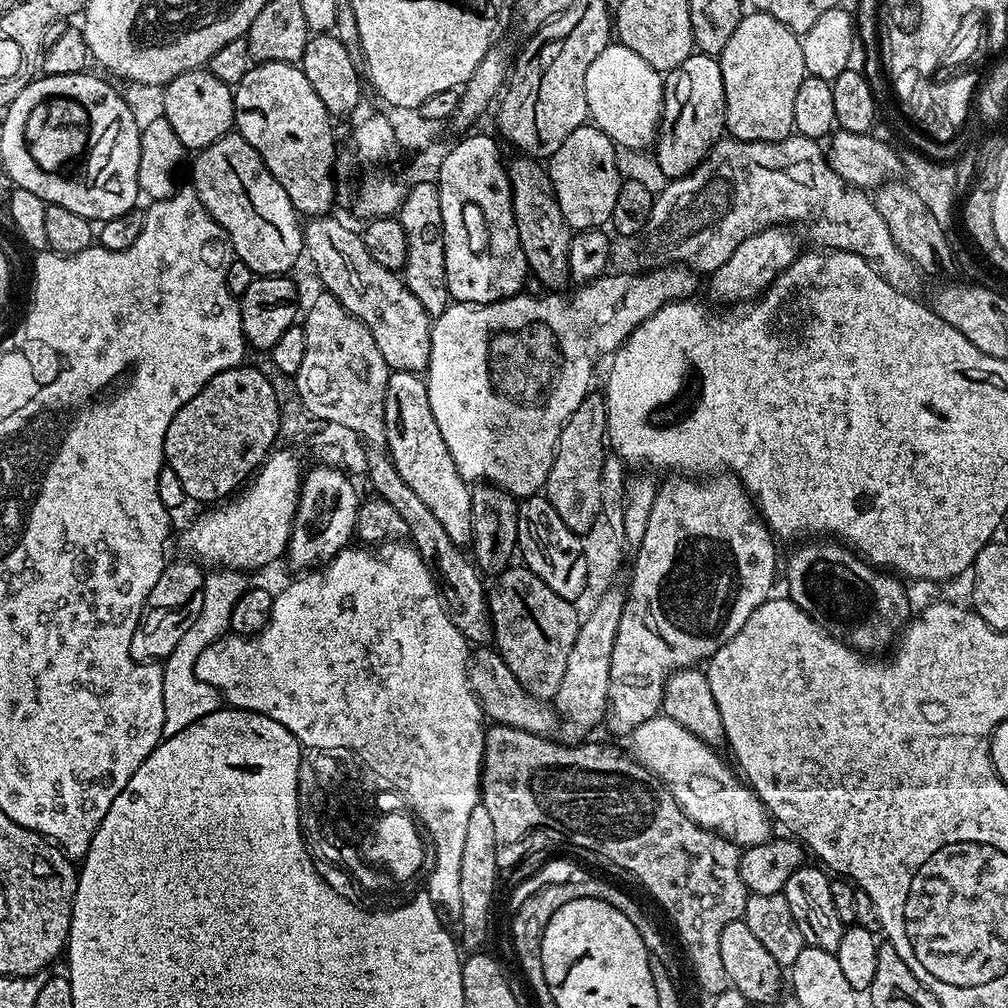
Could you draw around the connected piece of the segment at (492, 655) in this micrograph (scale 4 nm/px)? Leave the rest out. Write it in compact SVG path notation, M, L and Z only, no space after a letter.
M480 646L470 656L470 679L472 692L480 701L480 708L485 717L492 724L505 724L518 730L548 734L552 727L558 724L558 716L553 705L546 700L539 700L534 694L530 694L518 682L518 678L510 670L510 666L504 661L499 651L492 646Z

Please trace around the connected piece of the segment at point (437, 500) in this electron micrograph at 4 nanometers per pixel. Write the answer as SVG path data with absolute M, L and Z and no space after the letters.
M393 371L388 377L384 403L386 451L402 481L410 486L434 512L453 542L459 546L473 543L472 491L469 481L460 476L458 466L438 430L434 410L430 410L428 385L423 375L414 372Z

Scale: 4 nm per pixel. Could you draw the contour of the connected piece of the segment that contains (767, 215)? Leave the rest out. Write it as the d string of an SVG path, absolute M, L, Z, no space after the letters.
M799 134L774 142L722 138L712 145L707 158L690 174L669 179L665 184L668 185L652 201L650 222L642 235L639 239L629 239L628 248L618 252L619 259L621 256L626 263L633 264L628 266L637 273L669 266L691 266L701 273L711 274L723 266L726 258L730 258L746 238L758 234L763 228L793 226L803 220L813 220L812 240L816 243L813 245L824 250L858 254L875 266L880 276L898 290L898 294L921 295L920 269L902 251L898 242L894 242L894 234L890 234L886 218L878 214L873 197L867 191L852 187L832 169L820 140Z

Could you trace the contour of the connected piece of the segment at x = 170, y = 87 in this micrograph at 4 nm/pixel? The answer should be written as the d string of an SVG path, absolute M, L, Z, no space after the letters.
M196 68L186 74L178 74L163 89L162 114L174 126L174 134L184 143L185 149L199 150L218 142L234 128L236 111L232 105L233 89L204 68Z

